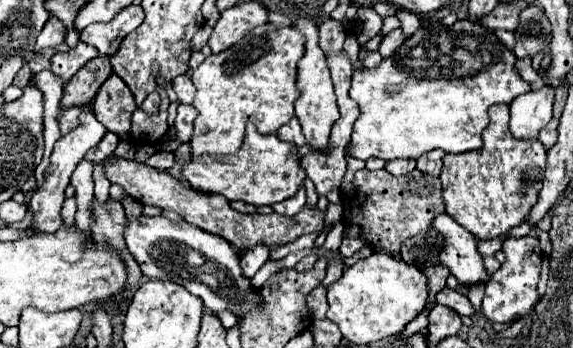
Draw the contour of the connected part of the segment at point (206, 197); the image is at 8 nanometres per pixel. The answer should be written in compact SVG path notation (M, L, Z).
M119 157L115 161L103 163L103 171L105 171L105 177L111 183L121 185L127 191L127 195L137 199L139 203L155 205L155 207L165 209L165 211L175 211L185 221L189 221L191 225L197 225L197 227L205 229L207 233L213 233L213 235L219 235L219 237L227 239L237 249L251 249L257 243L263 243L269 249L275 249L275 247L281 247L285 243L291 243L291 241L299 239L301 235L317 233L317 231L323 229L325 213L319 211L319 209L311 209L311 207L305 205L293 217L285 217L285 215L277 215L277 213L271 213L271 215L259 215L259 213L245 215L245 213L235 211L229 205L229 201L219 193L195 191L193 187L189 187L189 185L181 183L179 179L175 179L173 175L169 175L167 171L153 169L153 167L145 165L145 163L129 161L125 157Z

